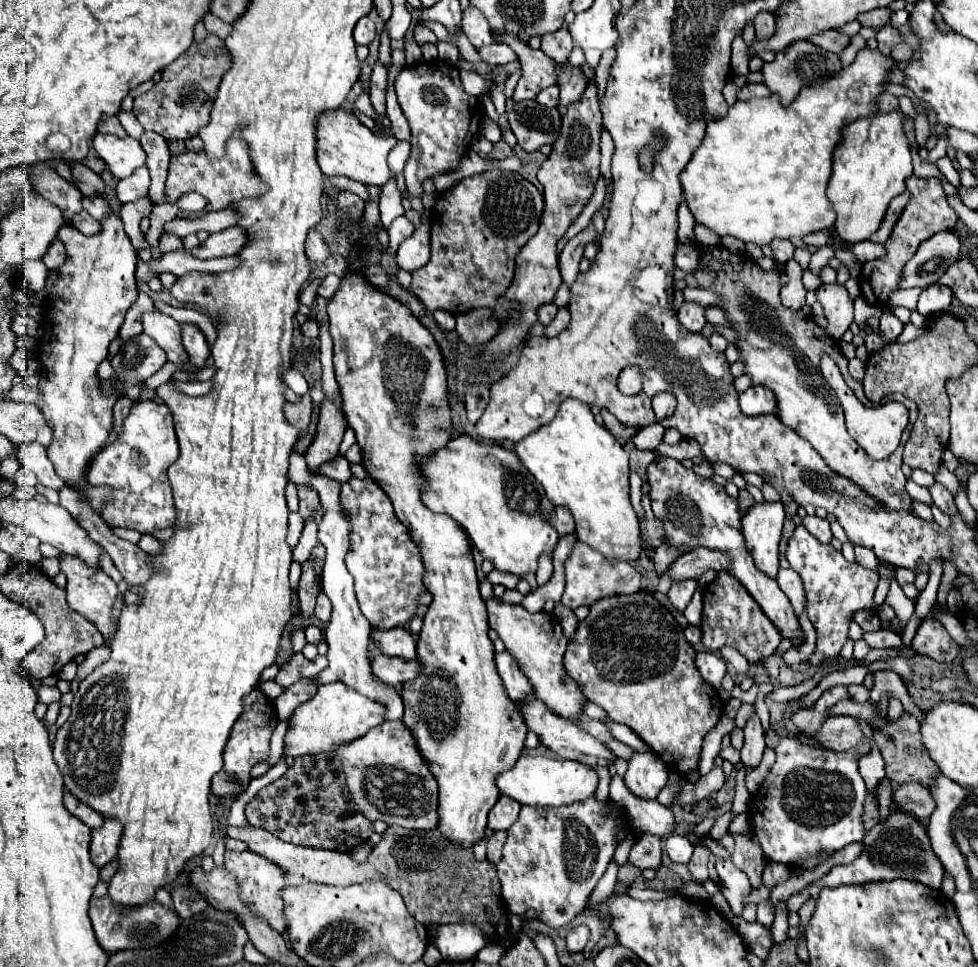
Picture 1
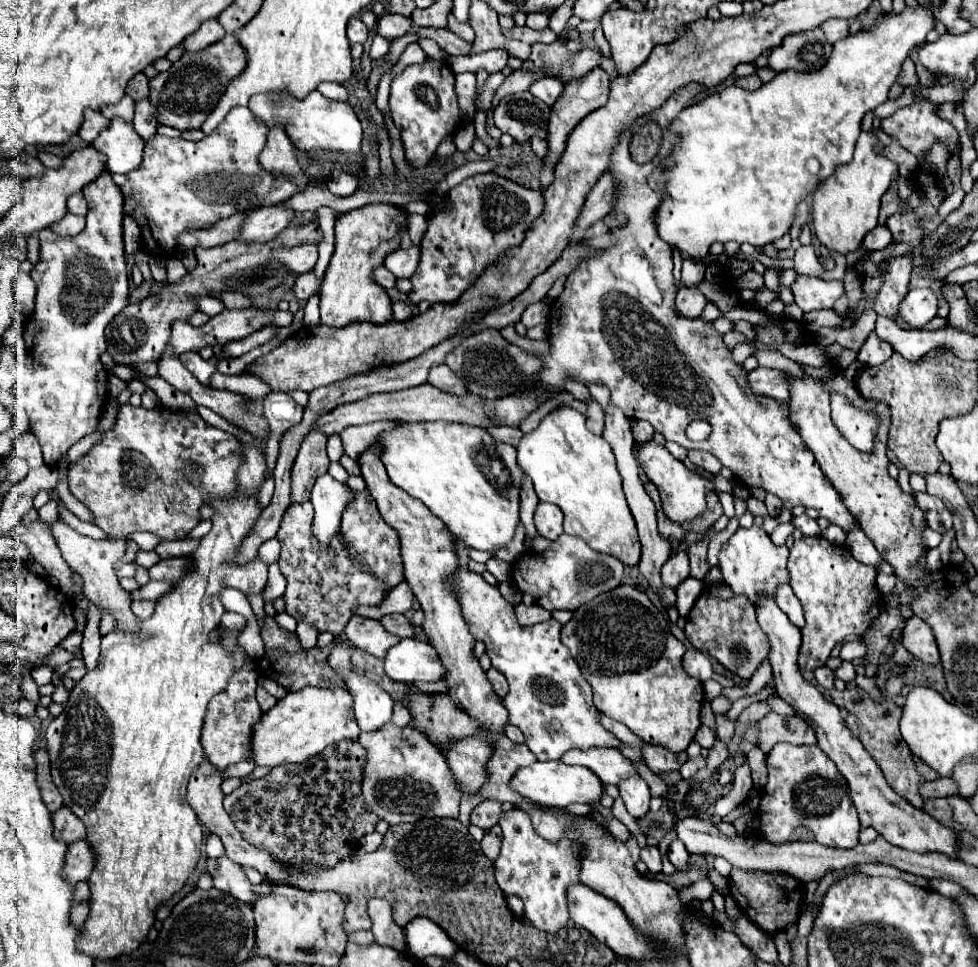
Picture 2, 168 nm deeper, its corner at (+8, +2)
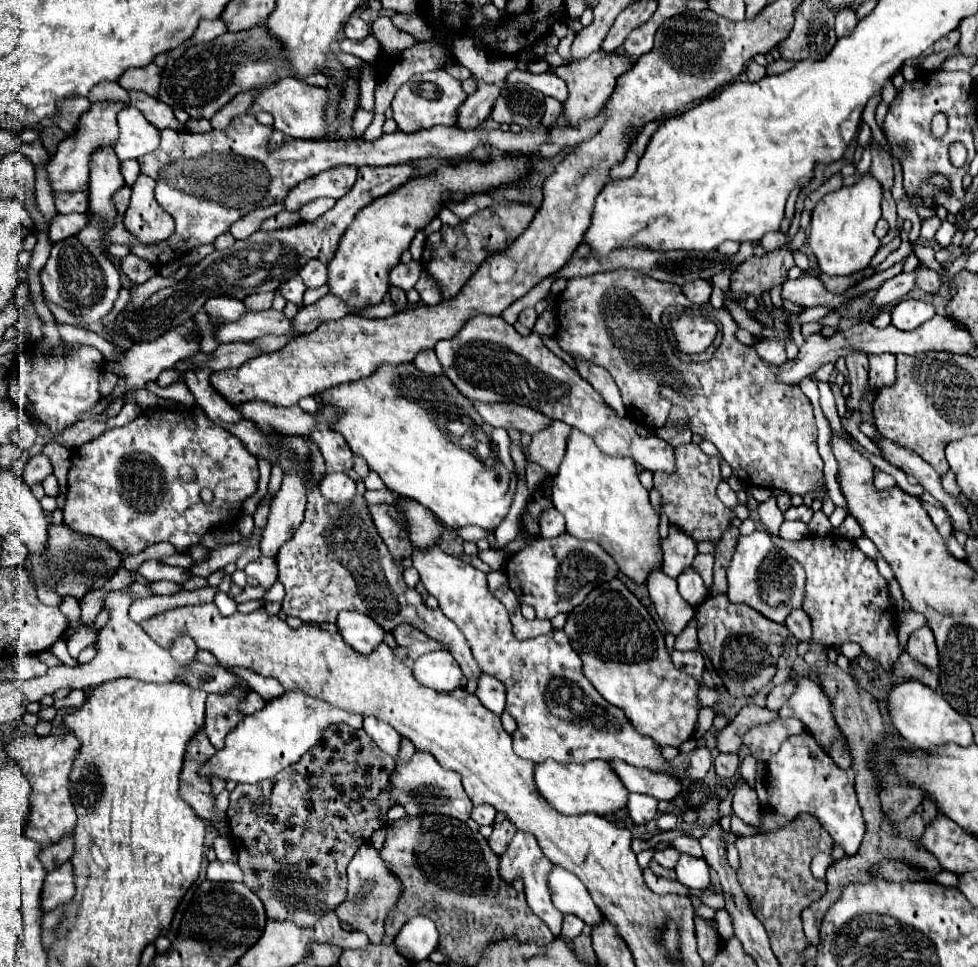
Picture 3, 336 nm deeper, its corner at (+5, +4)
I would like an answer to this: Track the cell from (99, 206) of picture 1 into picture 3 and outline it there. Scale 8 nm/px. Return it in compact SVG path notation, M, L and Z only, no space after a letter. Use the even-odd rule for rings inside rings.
M84 191L74 193L52 193L58 213L86 213L88 211L88 195Z

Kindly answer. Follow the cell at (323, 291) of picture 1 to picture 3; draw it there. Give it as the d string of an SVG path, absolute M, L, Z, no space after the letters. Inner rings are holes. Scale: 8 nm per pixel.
M292 277L290 281L284 281L284 283L280 285L282 297L284 297L286 301L294 303L298 309L302 309L302 305L304 305L304 303L302 303L304 291L306 291L306 287L302 285L302 279L300 279L300 277Z

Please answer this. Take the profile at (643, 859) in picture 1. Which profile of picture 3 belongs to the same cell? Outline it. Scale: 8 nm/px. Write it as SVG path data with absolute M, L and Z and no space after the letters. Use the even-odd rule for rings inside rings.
M666 847L666 849L662 849L662 851L656 851L656 853L654 853L654 859L656 859L658 863L662 863L666 869L674 869L680 855L682 855L682 853L680 853L678 849Z

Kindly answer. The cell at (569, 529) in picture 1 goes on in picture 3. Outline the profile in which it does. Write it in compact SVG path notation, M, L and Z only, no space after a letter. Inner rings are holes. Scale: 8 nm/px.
M552 507L552 509L546 509L546 513L542 513L542 521L540 521L540 535L542 537L558 537L562 535L566 529L564 529L564 517Z

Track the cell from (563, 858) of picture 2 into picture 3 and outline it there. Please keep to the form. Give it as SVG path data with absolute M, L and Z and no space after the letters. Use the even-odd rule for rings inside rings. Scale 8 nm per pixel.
M518 831L514 835L514 839L510 841L506 853L500 857L500 873L506 881L514 881L514 877L522 877L524 879L524 893L526 893L526 901L530 905L530 909L548 925L548 929L554 933L554 937L560 935L560 929L562 929L562 919L564 915L552 905L550 901L550 891L548 891L548 885L546 885L546 877L552 869L552 863L544 857L542 849L538 847L538 841L534 835L530 833L524 833L524 831Z

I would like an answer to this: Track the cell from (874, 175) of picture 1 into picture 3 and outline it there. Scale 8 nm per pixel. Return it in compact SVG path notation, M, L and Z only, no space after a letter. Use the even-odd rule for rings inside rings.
M868 173L856 185L824 195L822 201L814 207L808 243L822 273L832 277L852 275L868 267L880 247L880 239L874 235L876 221L880 219L880 189L880 181Z

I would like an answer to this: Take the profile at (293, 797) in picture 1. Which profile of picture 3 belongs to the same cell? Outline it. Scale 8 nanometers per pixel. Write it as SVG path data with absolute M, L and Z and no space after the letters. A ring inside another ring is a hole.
M344 723L338 725L330 725L324 733L322 733L322 741L318 745L314 745L310 749L310 753L302 755L298 763L294 763L290 769L284 769L282 773L276 773L272 779L260 781L256 785L236 785L236 789L230 793L230 807L228 807L228 825L230 825L230 835L232 835L232 847L238 853L238 865L244 871L244 883L260 897L260 901L266 907L266 915L272 921L290 921L298 927L312 927L328 909L336 909L344 899L346 899L346 867L350 863L350 859L354 857L354 853L358 851L360 845L370 841L370 835L376 829L386 827L388 823L388 809L392 805L396 805L396 801L390 797L390 775L394 771L394 759L386 753L382 753L382 749L378 749L378 745L374 745L372 737L364 731L364 729L352 729Z

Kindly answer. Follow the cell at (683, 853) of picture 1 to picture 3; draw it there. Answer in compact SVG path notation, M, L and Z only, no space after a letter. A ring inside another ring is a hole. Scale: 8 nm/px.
M682 855L676 865L676 875L678 881L688 889L706 889L710 885L710 867L702 857L696 859L690 855Z

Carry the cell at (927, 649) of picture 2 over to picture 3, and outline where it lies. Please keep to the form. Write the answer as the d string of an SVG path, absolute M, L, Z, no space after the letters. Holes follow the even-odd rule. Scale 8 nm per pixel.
M920 627L910 635L906 643L906 653L930 669L938 667L938 651L930 627Z

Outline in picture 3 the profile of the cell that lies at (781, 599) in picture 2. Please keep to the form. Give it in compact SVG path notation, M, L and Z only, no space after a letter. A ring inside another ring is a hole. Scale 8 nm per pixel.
M796 609L794 613L790 613L790 617L786 619L786 627L790 629L790 633L798 639L798 641L810 641L812 637L812 625L810 625L810 617L806 611Z

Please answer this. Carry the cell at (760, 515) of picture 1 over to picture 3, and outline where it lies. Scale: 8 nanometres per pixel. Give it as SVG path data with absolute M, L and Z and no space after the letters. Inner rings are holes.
M754 531L752 535L742 535L728 567L728 599L734 603L744 603L774 623L784 623L790 611L802 607L806 573L802 565L794 559L784 563L784 555L776 549L766 531Z

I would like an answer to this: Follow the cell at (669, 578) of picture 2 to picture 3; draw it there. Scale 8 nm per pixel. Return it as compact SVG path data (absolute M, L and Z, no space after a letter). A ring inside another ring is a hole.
M672 523L668 529L668 537L662 539L662 551L664 551L662 569L668 577L678 577L682 569L686 569L698 553L696 541L690 539L682 529L678 529Z

